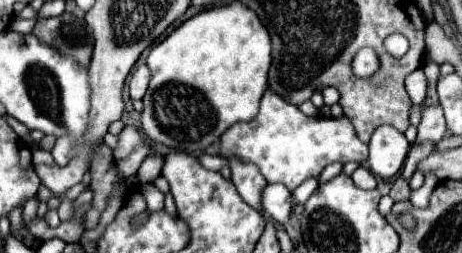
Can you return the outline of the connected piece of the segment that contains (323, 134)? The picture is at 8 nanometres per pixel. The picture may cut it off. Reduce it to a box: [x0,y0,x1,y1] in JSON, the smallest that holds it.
[219,89,367,191]

